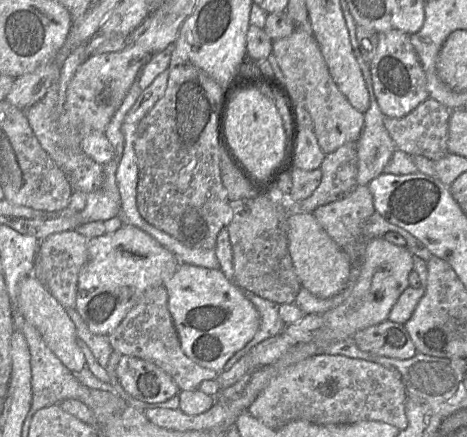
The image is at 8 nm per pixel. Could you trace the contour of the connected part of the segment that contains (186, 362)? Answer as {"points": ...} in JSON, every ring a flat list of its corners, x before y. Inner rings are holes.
{"points":[[163,285,149,287,109,334,113,351,151,361,168,373,180,391,194,390,204,380,214,380,219,372,202,367,182,350,168,309,168,293]]}

